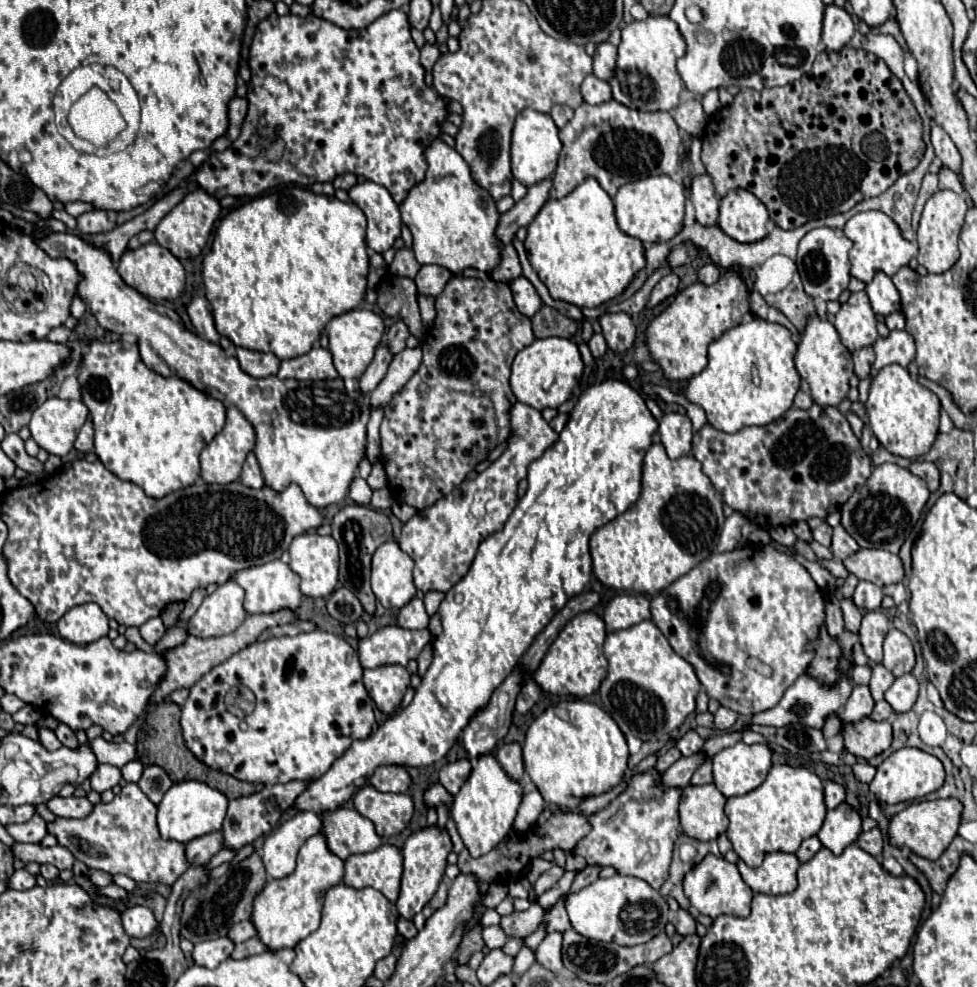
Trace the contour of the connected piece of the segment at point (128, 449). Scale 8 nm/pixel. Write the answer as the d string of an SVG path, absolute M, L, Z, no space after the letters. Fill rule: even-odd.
M98 337L90 339L88 351L82 355L78 369L78 383L82 391L82 401L90 409L96 439L94 451L108 471L124 481L138 485L148 497L164 497L168 493L180 491L192 485L200 475L198 455L200 451L222 431L226 409L222 401L212 399L204 391L198 391L188 381L170 375L158 375L154 369L142 363L138 345L112 339L102 341Z

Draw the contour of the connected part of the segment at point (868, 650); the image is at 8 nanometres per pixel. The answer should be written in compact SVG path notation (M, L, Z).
M868 611L860 625L860 643L870 661L882 661L882 643L890 631L890 621L880 611Z

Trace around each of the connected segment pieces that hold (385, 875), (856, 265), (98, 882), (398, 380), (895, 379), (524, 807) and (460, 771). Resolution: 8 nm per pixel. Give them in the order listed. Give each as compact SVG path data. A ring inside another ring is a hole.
M380 845L374 851L350 855L344 861L344 883L350 887L374 887L388 901L396 901L400 893L402 853L394 845Z
M882 211L858 213L846 221L842 231L854 243L852 255L850 255L852 277L856 277L864 283L870 283L874 273L878 273L878 271L884 271L888 277L892 277L898 269L908 265L908 261L918 253L918 249L900 235L898 225L888 215L884 215Z
M90 869L88 877L96 886L105 887L113 883L112 875L99 870Z
M420 347L416 349L404 349L402 353L394 355L386 377L382 379L382 383L368 395L370 399L370 409L378 409L378 407L386 407L386 403L390 403L392 395L398 393L408 381L410 377L418 371L422 363L422 351Z
M902 365L882 367L870 383L868 401L866 401L870 429L880 441L880 445L892 455L916 459L930 451L936 435L938 435L938 419L940 419L940 401L938 397L914 381Z
M538 791L524 793L524 799L520 803L520 809L518 809L518 815L514 821L514 829L516 831L528 831L534 825L534 821L538 819L542 809L544 809L544 799Z
M460 759L460 761L444 765L440 769L440 773L438 773L438 779L452 795L456 795L460 791L462 783L468 779L468 775L470 775L470 761L468 759Z

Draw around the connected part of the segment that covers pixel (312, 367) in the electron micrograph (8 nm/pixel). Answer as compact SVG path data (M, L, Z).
M314 345L306 355L286 359L278 371L280 379L298 379L298 381L322 381L322 379L336 379L338 371L334 367L332 355L328 349Z

